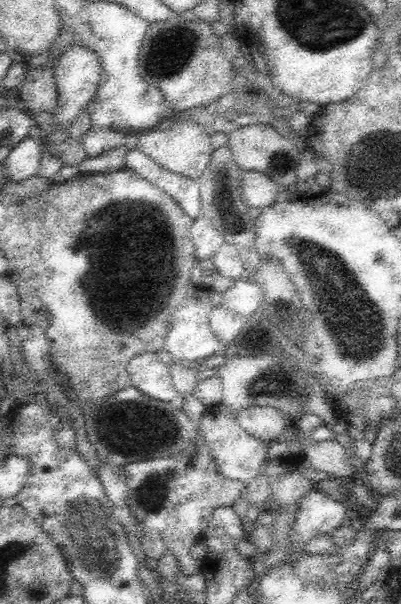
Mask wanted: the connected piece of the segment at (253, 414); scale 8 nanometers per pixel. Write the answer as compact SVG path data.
M251 406L236 413L237 423L249 434L266 443L277 440L292 423L272 407Z

